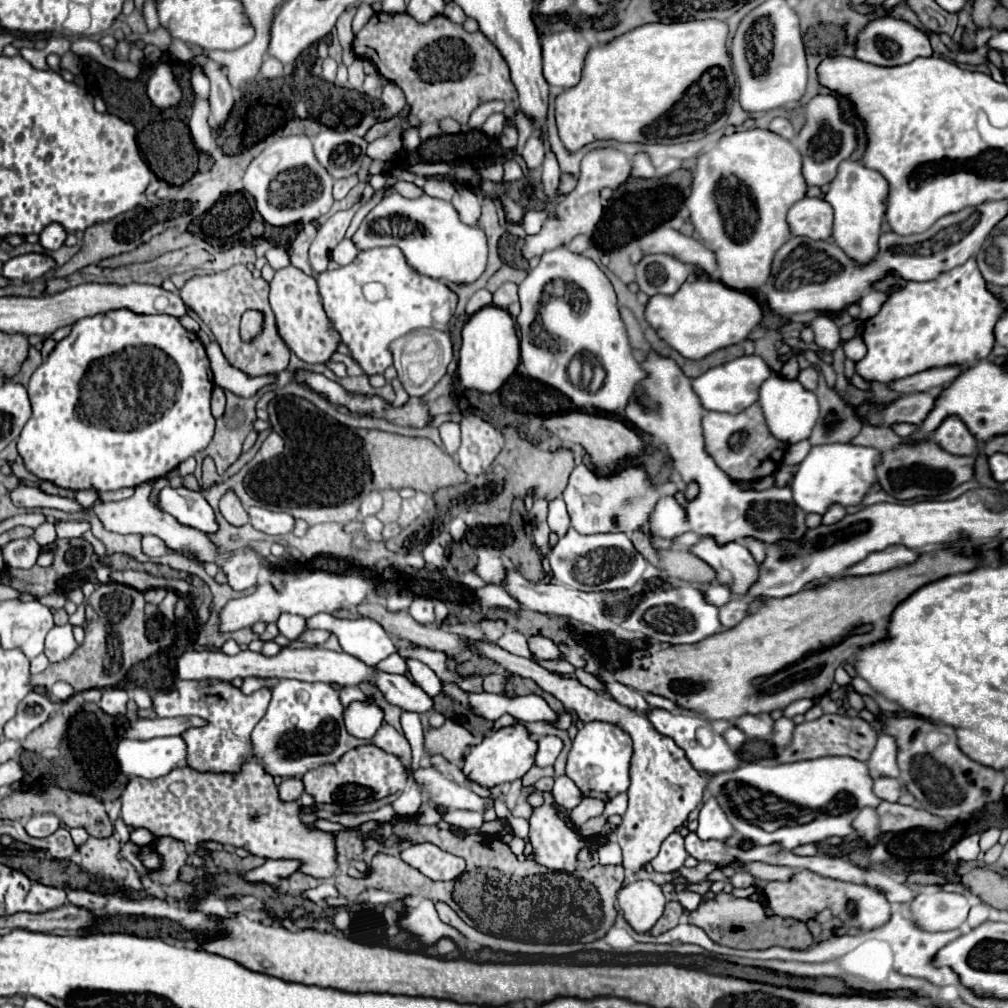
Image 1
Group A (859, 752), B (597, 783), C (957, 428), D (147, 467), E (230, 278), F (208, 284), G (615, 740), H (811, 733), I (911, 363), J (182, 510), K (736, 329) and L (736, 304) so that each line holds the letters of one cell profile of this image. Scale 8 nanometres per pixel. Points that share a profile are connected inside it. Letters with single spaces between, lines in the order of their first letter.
A H
B G
C
D
E F
I
J
K L

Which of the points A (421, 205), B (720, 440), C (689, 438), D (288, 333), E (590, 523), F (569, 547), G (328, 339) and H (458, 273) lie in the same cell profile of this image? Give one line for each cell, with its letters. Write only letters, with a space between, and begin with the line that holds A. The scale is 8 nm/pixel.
A H
B
C
D G
E
F

